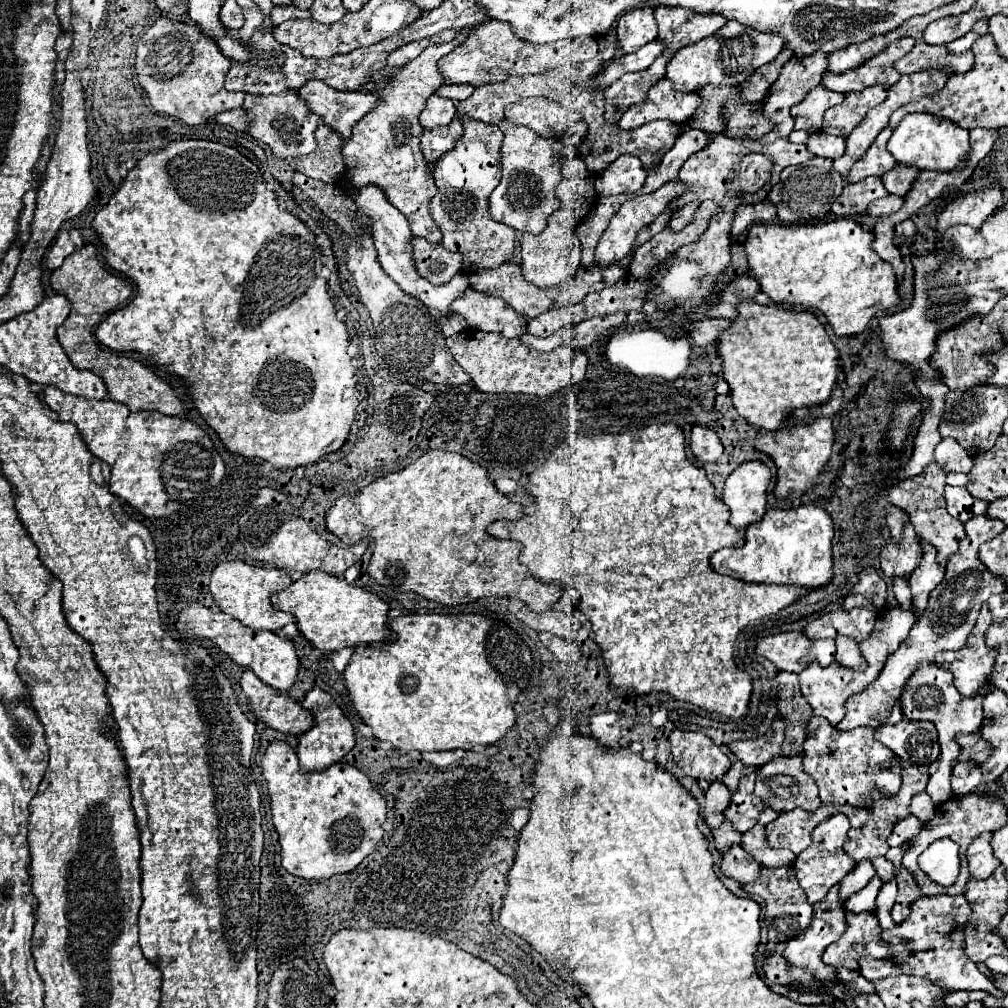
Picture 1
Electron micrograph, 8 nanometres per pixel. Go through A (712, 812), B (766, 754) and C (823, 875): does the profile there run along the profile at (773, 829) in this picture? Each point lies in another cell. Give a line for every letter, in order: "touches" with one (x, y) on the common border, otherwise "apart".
A: apart
B: apart
C: touches (814, 829)

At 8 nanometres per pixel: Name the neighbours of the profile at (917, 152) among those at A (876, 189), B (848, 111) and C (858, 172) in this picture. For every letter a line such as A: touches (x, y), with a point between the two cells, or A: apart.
A: apart
B: apart
C: touches (888, 149)

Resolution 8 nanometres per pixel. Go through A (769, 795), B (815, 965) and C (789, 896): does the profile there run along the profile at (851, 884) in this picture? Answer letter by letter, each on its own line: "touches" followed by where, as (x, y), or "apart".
A: apart
B: touches (838, 896)
C: apart

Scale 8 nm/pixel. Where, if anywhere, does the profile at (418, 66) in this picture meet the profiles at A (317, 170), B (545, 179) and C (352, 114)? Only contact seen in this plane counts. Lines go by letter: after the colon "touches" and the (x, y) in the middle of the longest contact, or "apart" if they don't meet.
A: touches (343, 162)
B: apart
C: touches (366, 112)

